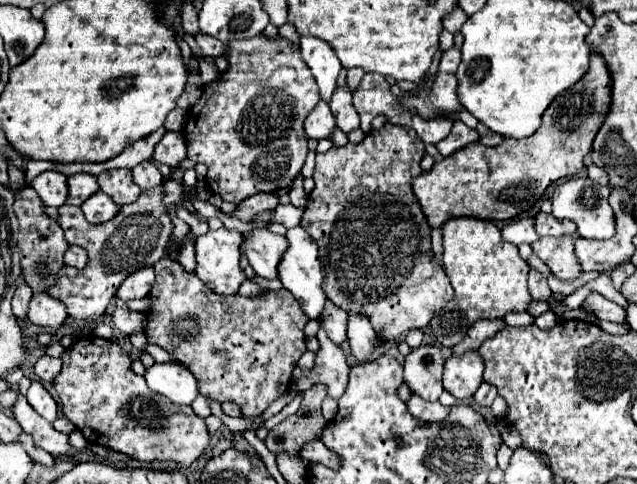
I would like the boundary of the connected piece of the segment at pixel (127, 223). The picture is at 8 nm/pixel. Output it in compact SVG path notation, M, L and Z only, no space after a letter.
M161 187L143 191L135 203L123 205L109 223L89 223L83 211L71 205L59 207L57 223L65 231L65 239L71 245L87 249L89 267L81 271L65 267L65 271L57 275L57 287L53 287L49 295L67 307L67 315L71 319L83 321L101 319L123 279L143 267L153 267L165 255L165 243L173 231L173 223L169 215L165 215L165 207L161 207Z

